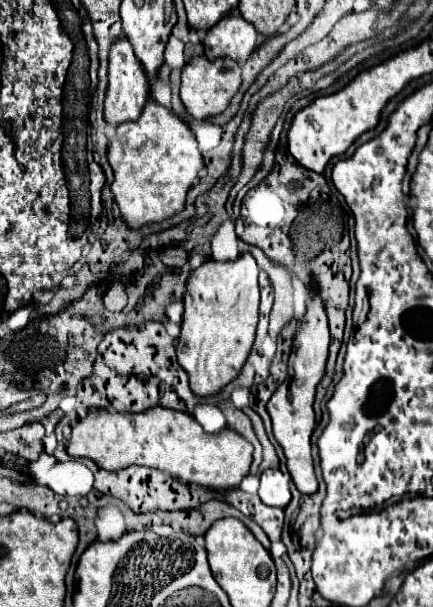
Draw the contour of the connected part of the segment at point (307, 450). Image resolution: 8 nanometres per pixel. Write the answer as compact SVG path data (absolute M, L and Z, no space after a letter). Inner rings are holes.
M315 295L307 303L305 321L299 327L299 333L293 341L293 351L289 357L289 377L285 383L279 385L279 389L273 393L273 397L267 403L267 411L273 421L273 433L279 445L285 451L289 473L301 493L315 493L317 491L317 479L313 469L313 455L311 455L311 433L315 427L315 389L319 381L325 375L325 365L329 357L329 325L327 315L323 309L321 299Z

